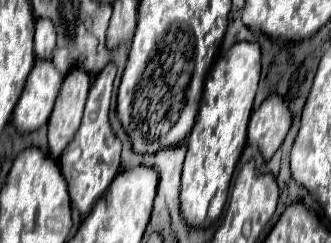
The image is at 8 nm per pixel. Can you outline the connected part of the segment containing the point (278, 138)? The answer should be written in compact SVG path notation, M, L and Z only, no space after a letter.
M271 95L253 111L249 121L247 143L257 145L263 159L269 161L275 151L281 147L287 131L291 127L291 111L285 101L277 95Z

